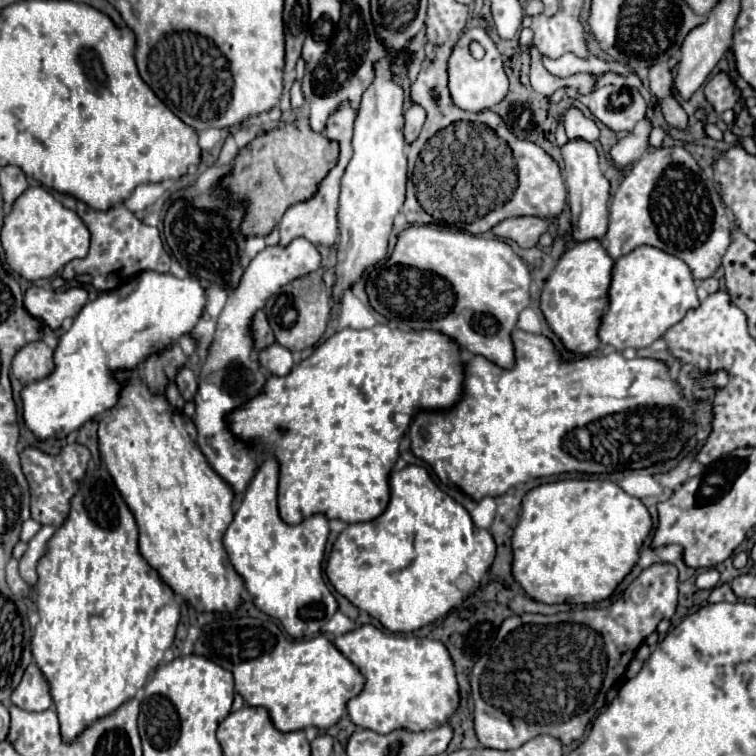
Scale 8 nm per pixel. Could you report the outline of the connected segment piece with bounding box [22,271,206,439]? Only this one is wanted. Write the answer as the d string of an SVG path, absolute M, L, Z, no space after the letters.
M154 271L138 273L138 277L132 277L130 281L122 283L118 289L104 291L94 301L88 301L74 317L72 327L60 337L60 343L54 351L56 369L48 377L26 385L22 391L26 427L38 439L56 437L56 433L58 437L64 437L70 431L80 429L86 421L112 409L118 403L122 391L122 383L114 377L116 371L136 371L138 365L150 355L158 355L164 349L170 349L182 335L188 335L196 327L204 305L206 291L194 275L176 277L170 273Z

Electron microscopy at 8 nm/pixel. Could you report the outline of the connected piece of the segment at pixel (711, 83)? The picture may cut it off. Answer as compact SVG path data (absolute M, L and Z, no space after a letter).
M724 71L712 75L704 83L704 97L706 97L706 103L712 105L712 109L718 115L722 115L726 109L736 107L736 101L738 101L736 93L734 93L734 85Z

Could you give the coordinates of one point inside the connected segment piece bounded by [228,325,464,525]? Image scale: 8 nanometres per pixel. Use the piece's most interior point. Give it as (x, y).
(335, 423)

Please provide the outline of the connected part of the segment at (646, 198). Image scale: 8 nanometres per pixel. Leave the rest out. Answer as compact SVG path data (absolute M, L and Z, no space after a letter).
M684 147L650 149L642 159L638 159L632 171L624 177L624 181L612 195L608 211L610 211L610 225L602 243L612 259L630 253L638 245L652 245L680 257L690 267L694 279L708 279L720 267L722 255L730 245L732 225L722 207L722 199L714 183L704 175L704 171L698 167L694 157Z

